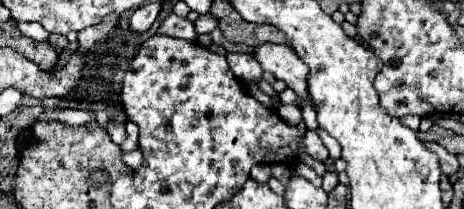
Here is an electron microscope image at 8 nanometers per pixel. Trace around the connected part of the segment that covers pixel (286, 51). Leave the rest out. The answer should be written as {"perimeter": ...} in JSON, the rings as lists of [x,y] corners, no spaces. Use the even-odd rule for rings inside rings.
{"perimeter":[[[262,43],[254,49],[252,57],[262,65],[264,71],[272,73],[276,79],[286,81],[288,87],[298,93],[302,99],[298,105],[310,101],[310,95],[306,95],[306,63],[302,63],[302,59],[296,57],[288,45]]]}

